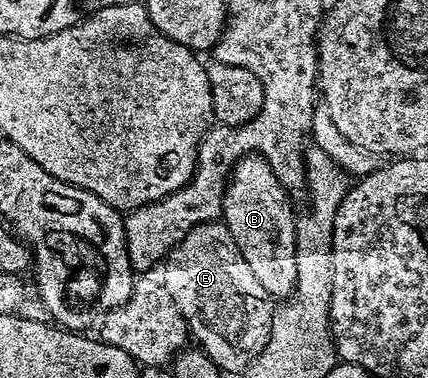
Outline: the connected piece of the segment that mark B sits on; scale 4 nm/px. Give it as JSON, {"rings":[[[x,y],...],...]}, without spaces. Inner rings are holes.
{"rings":[[[241,156],[232,167],[224,188],[222,222],[230,230],[242,258],[254,270],[269,297],[289,296],[296,286],[296,221],[289,189],[280,183],[265,156]]]}

